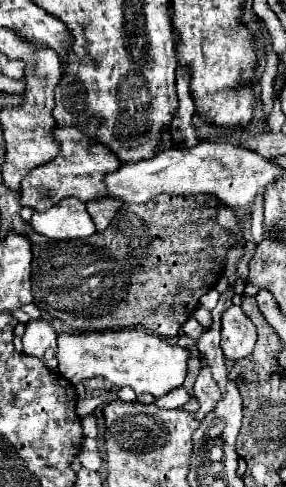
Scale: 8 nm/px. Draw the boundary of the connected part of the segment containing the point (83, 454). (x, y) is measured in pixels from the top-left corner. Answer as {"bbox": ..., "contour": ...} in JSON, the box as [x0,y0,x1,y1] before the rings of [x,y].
{"bbox":[78,450,103,471],"contour":[[[81,450],[78,459],[84,468],[92,471],[98,471],[103,462],[98,451]]]}

